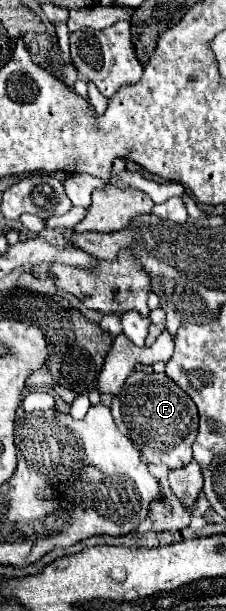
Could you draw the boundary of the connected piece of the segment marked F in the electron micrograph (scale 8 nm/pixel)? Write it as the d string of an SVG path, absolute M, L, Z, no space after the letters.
M134 372L124 384L120 400L128 436L148 464L164 464L176 470L192 462L192 444L198 436L198 408L174 380L166 374Z

